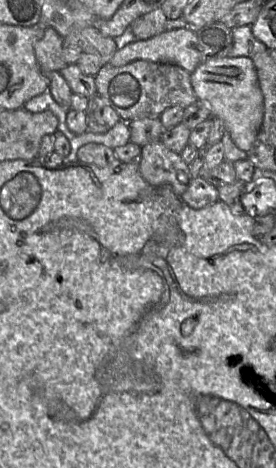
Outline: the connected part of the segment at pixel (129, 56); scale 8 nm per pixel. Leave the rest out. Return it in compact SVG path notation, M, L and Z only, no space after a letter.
M185 27L137 40L118 49L109 64L121 67L136 60L173 64L193 73L202 62L196 32Z

